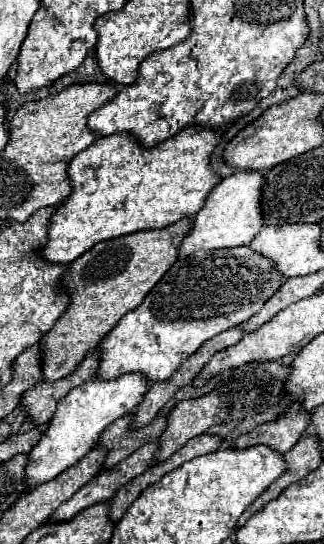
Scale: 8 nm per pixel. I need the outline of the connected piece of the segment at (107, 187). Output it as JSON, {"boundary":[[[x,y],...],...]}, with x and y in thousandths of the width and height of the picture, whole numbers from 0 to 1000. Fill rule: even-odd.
{"boundary":[[[562,237],[469,274],[432,270],[401,248],[309,252],[210,303],[216,358],[179,377],[148,414],[148,443],[117,458],[154,483],[210,487],[309,443],[444,421],[500,421],[623,384],[636,358],[679,333],[648,311],[648,285],[679,248],[654,237]]]}

